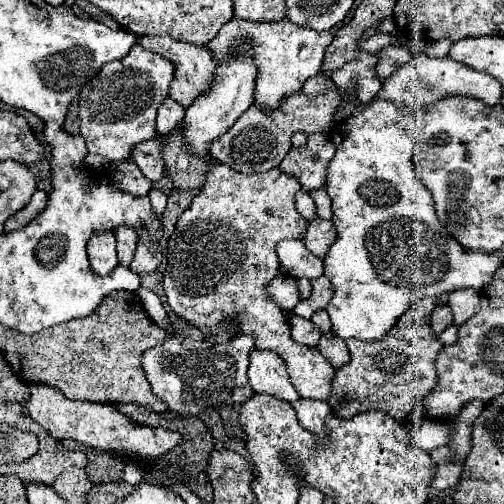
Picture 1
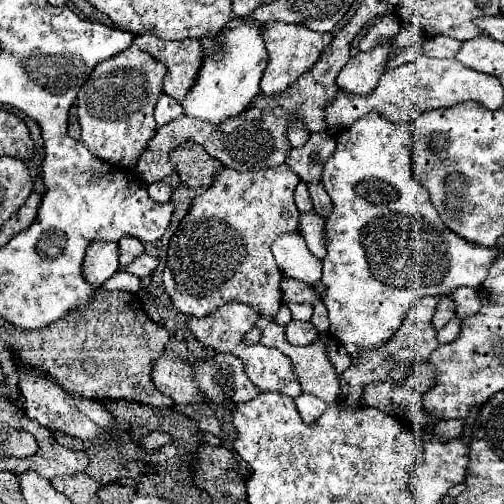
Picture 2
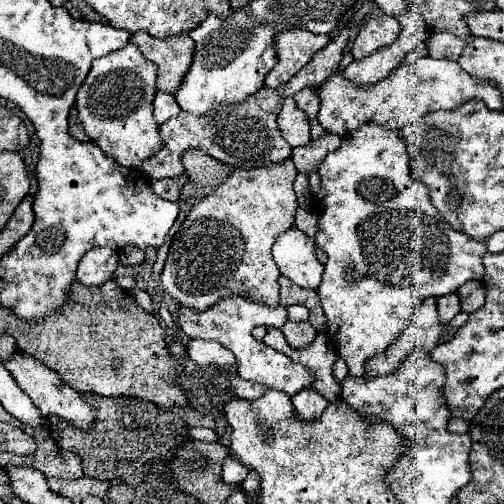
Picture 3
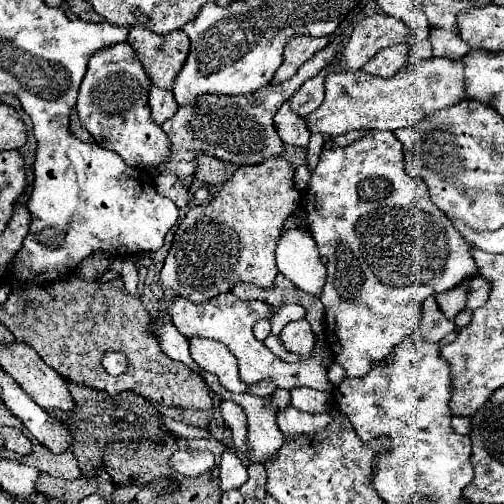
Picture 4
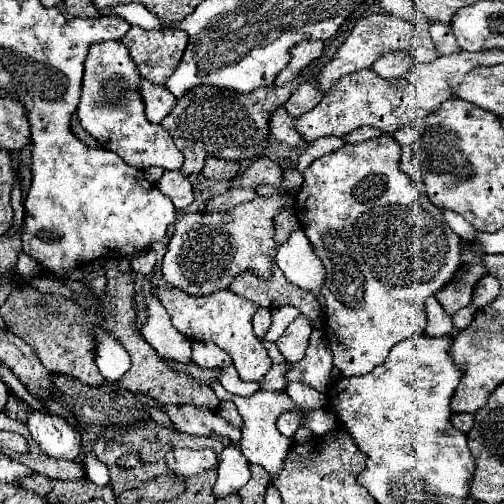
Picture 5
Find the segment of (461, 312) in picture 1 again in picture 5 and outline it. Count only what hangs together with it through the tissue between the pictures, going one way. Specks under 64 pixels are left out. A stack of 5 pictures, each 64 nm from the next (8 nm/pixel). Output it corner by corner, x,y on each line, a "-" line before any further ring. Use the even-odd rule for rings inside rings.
484,276
484,280
480,280
474,288
474,294
472,294
472,306
474,308
484,308
484,304
492,302
496,298
496,292
498,292
500,284
496,284
496,280
492,276

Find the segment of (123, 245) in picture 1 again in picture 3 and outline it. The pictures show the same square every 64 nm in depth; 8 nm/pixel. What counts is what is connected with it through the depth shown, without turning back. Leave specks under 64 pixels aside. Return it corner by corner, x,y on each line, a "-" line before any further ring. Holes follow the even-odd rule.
126,246
120,252
120,264
142,264
144,262
144,250
138,246

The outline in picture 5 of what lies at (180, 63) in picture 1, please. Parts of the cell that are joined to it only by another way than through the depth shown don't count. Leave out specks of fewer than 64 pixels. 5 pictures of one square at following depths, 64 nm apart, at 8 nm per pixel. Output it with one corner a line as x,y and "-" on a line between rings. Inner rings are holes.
134,26
120,42
128,46
142,78
164,86
184,56
188,34
182,30
142,30

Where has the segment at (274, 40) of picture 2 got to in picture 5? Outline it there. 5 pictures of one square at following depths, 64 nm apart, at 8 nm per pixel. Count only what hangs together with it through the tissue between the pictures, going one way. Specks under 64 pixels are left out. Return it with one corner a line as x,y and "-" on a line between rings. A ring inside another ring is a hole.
304,40
300,44
296,44
296,48
290,50
290,62
288,66
276,76
276,86
282,86
286,82
290,82
292,78
296,78
296,74
312,60
320,58
322,56
322,50
324,50
324,42
322,40

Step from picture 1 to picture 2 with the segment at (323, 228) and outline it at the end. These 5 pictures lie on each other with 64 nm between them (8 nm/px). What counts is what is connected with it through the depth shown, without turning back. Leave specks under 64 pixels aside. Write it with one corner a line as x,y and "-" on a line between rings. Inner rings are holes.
314,212
300,216
300,234
316,258
326,256
326,220

